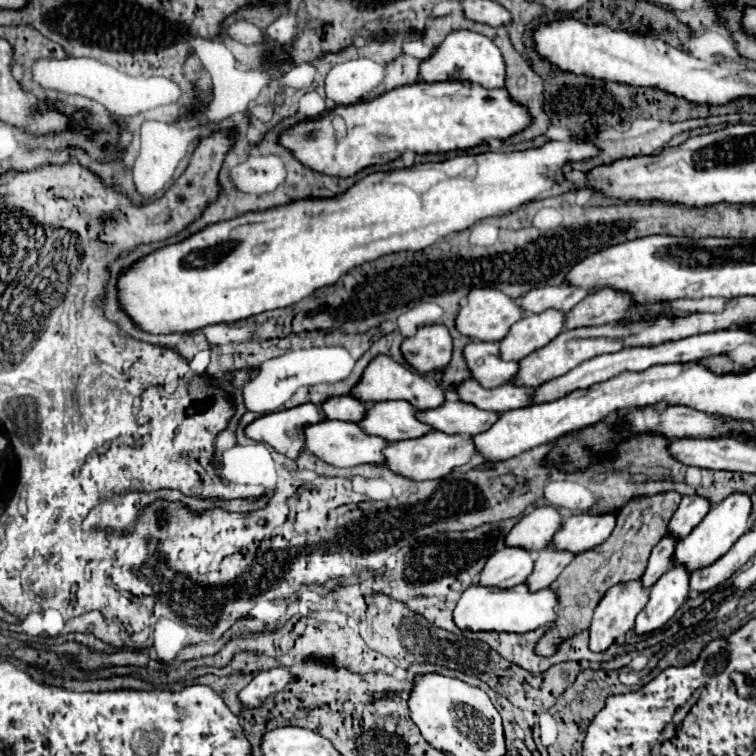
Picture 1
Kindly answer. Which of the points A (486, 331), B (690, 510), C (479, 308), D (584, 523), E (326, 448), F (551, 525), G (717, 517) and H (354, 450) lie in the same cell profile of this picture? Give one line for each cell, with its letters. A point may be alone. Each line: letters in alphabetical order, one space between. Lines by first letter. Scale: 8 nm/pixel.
A C
B
D
E H
F
G

